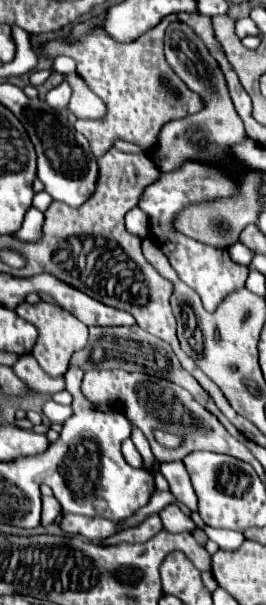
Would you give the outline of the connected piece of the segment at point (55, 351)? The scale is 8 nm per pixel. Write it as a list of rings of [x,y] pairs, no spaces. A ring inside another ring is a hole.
[[[40,301],[36,305],[30,305],[30,303],[20,303],[16,307],[16,313],[24,319],[28,319],[30,323],[34,323],[38,329],[40,329],[40,339],[38,343],[34,345],[34,357],[38,361],[38,365],[50,375],[50,377],[60,377],[66,373],[68,369],[68,361],[70,361],[70,355],[80,351],[82,347],[85,347],[88,343],[89,332],[88,327],[81,321],[78,321],[76,317],[68,315],[66,309],[60,309],[60,307],[54,307],[46,301]]]

